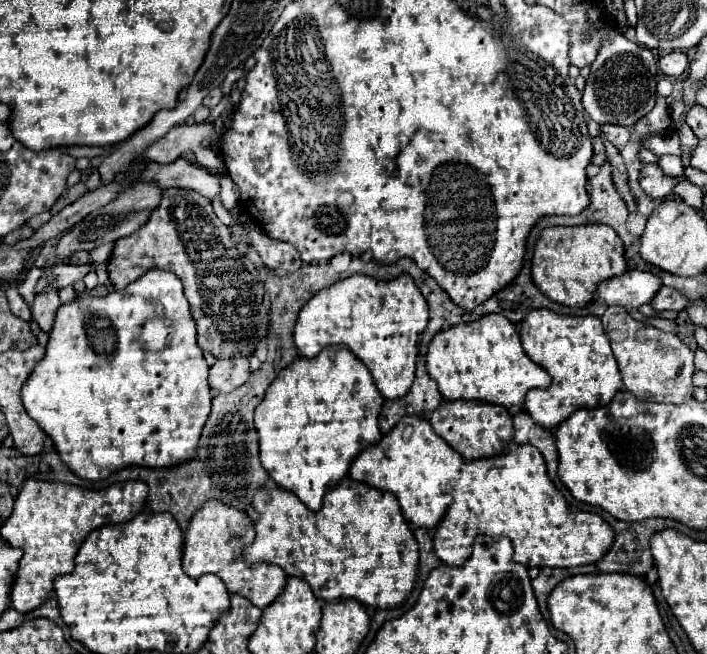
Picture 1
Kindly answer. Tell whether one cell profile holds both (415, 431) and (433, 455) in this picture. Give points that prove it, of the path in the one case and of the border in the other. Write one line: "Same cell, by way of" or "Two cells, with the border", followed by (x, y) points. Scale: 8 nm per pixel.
Same cell, by way of (420, 446)

